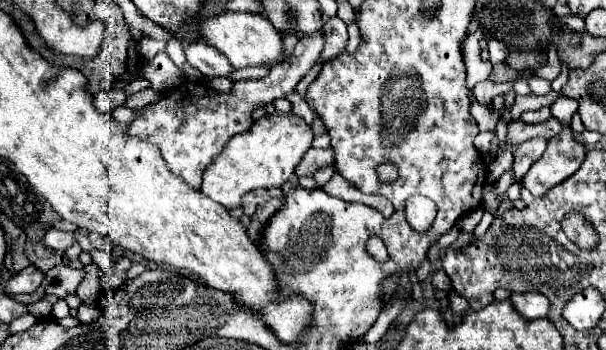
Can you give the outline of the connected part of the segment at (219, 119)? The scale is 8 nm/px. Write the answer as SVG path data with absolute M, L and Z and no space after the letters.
M322 28L310 36L304 36L286 62L274 66L260 80L238 80L234 84L234 94L222 94L210 88L206 90L206 86L198 82L184 82L180 88L168 92L160 102L136 110L134 122L128 124L128 134L158 144L168 168L176 176L182 176L192 188L200 190L202 174L214 156L222 152L224 144L234 134L246 132L252 126L250 114L254 108L260 108L264 102L272 102L276 98L286 98L296 88L298 80L304 78L320 58L324 38L326 34Z

